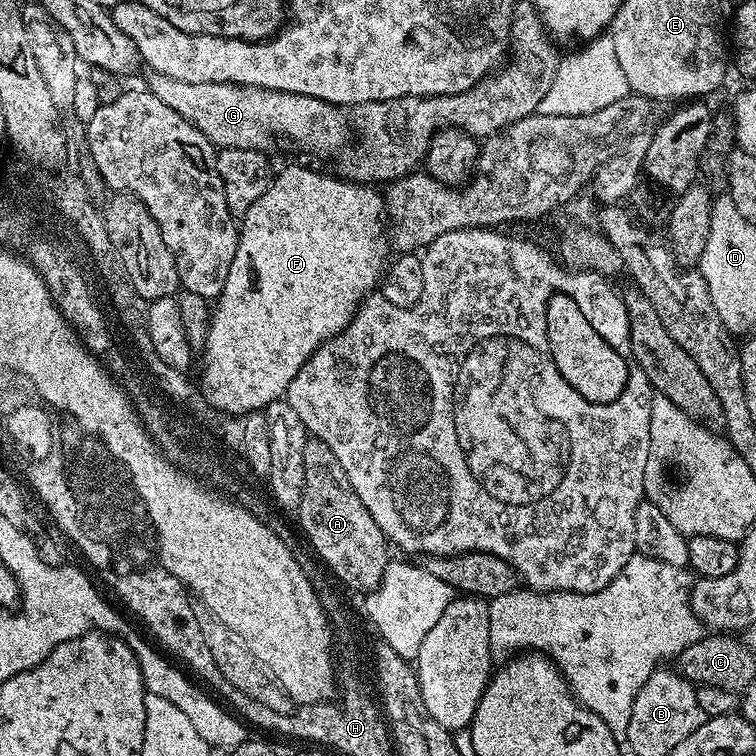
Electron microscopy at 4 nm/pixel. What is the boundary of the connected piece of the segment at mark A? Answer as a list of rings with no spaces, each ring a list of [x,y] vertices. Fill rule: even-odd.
[[[309,438],[306,442],[302,462],[304,489],[300,495],[298,528],[303,539],[318,557],[320,564],[346,587],[363,590],[379,587],[390,561],[390,544],[385,540],[370,510],[362,506],[362,498],[358,498],[354,486],[350,486],[346,470],[342,470],[342,462],[334,458],[334,450],[330,450],[326,442],[315,438]]]

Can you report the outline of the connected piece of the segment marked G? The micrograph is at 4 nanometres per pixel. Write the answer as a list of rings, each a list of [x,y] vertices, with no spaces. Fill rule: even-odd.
[[[155,74],[149,75],[147,87],[174,114],[182,114],[186,122],[198,126],[202,134],[217,149],[241,148],[271,153],[280,132],[296,148],[317,152],[320,156],[332,156],[348,144],[350,120],[344,117],[345,109],[306,94],[290,94],[265,88],[245,88],[242,84],[219,84],[218,82],[178,82]]]

